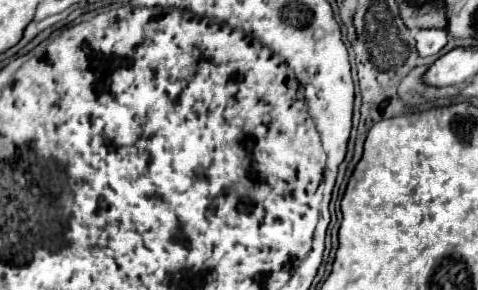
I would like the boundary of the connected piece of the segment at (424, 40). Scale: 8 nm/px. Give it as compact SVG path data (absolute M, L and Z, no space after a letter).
M424 29L416 31L416 49L420 57L430 57L436 55L444 45L448 37L444 29Z

